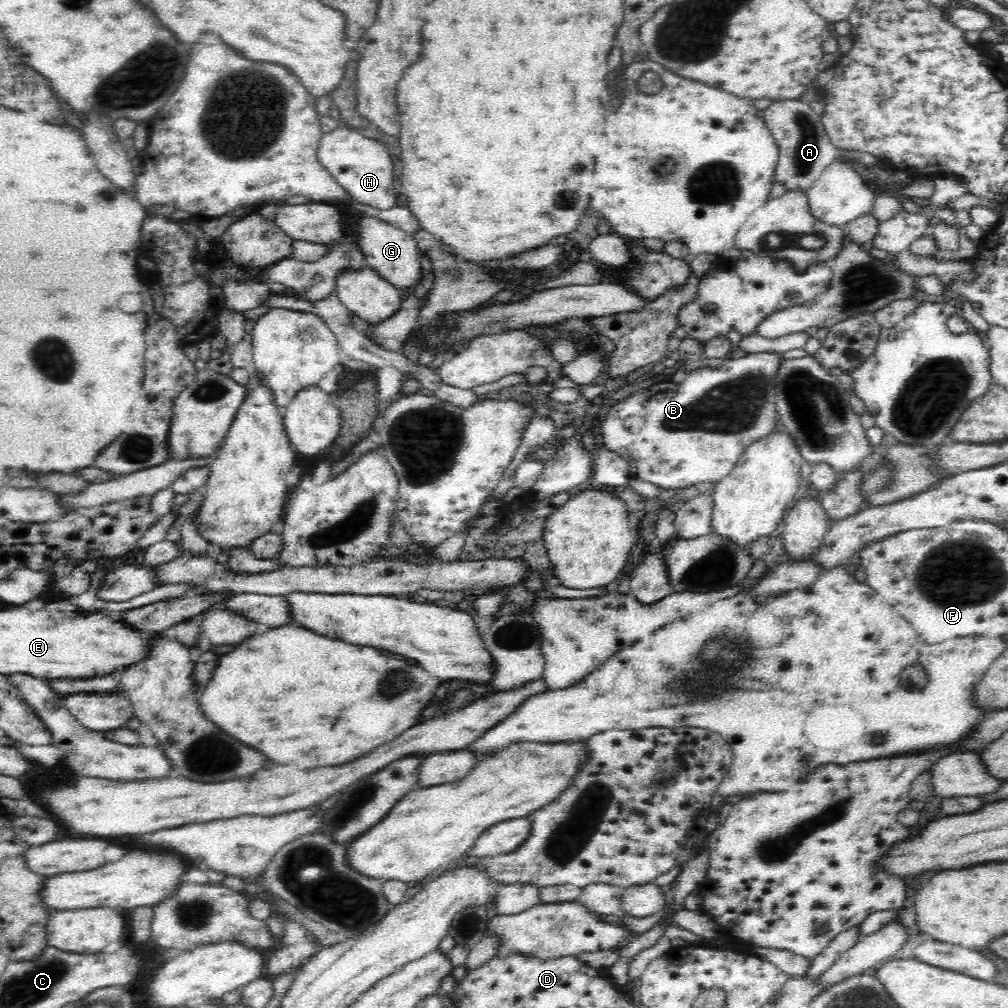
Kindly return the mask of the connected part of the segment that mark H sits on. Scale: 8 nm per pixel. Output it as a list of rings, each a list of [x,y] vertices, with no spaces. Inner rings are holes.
[[[339,126],[324,133],[317,150],[317,159],[329,173],[347,190],[354,202],[368,204],[380,210],[396,206],[394,195],[394,164],[390,153],[379,140],[368,138],[350,127]]]

